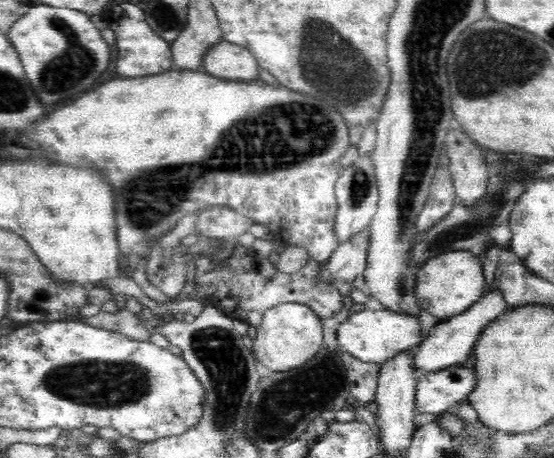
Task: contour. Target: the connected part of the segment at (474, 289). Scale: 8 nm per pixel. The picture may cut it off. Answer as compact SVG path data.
M469 250L450 251L429 259L419 267L415 296L421 309L440 320L468 310L485 293L483 258Z

